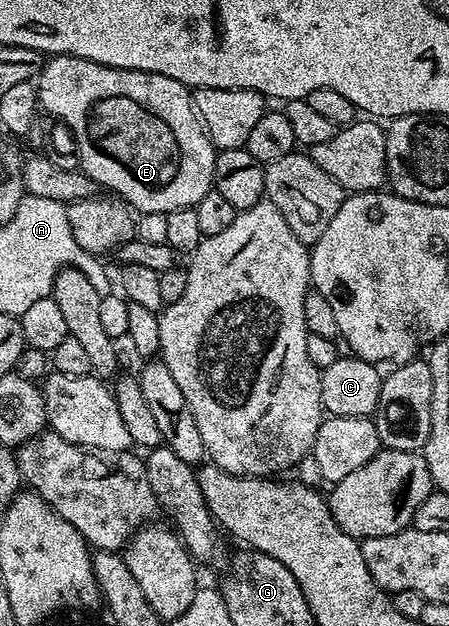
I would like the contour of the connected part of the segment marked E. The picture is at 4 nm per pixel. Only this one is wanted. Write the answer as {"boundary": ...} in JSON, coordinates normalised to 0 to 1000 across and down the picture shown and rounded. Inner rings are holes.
{"boundary":[[[118,88],[94,102],[89,117],[78,125],[82,158],[94,176],[100,174],[118,187],[129,187],[156,206],[160,224],[167,227],[167,244],[180,259],[178,268],[198,284],[216,291],[227,304],[258,312],[281,327],[294,331],[307,342],[363,340],[372,342],[392,334],[425,334],[439,329],[443,318],[461,312],[474,300],[474,268],[483,259],[486,240],[465,227],[457,204],[448,200],[439,181],[430,174],[430,157],[423,137],[399,133],[372,120],[330,117],[316,110],[258,110],[245,104],[225,104],[218,97],[198,97],[189,91],[158,91],[151,88]]]}

